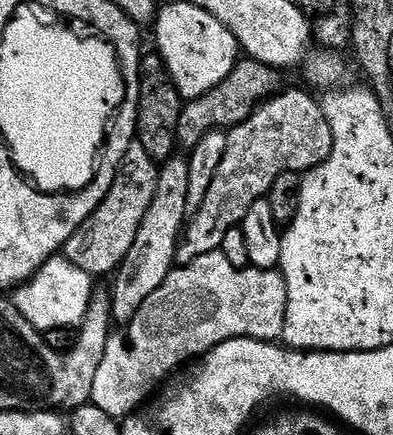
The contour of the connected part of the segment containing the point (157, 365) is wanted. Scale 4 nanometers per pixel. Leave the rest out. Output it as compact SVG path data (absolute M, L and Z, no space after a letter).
M219 251L199 255L199 259L191 263L174 267L161 286L147 295L147 303L135 311L127 323L126 329L129 330L126 333L114 332L110 336L103 351L103 363L99 363L99 372L95 375L91 403L99 407L99 411L107 411L107 415L124 419L146 404L158 392L162 382L174 376L186 363L219 347L221 341L246 337L276 342L287 319L288 290L285 277L277 269L236 269L231 267L227 255Z

